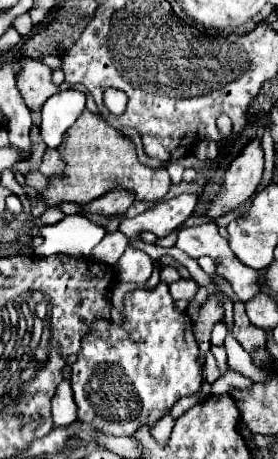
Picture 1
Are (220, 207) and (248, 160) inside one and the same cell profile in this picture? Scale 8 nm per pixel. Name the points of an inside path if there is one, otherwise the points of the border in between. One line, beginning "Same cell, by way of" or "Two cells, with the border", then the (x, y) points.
Same cell, by way of (234, 191)

